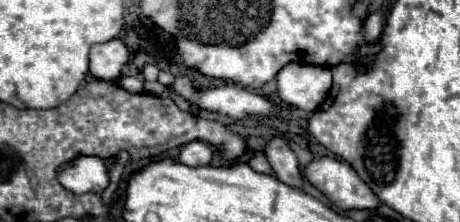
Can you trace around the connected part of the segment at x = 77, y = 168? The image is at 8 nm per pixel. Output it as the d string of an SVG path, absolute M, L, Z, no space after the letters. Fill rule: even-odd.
M81 154L75 162L59 166L59 182L63 182L63 188L73 194L103 194L109 186L109 172L115 162L117 158L95 158Z

